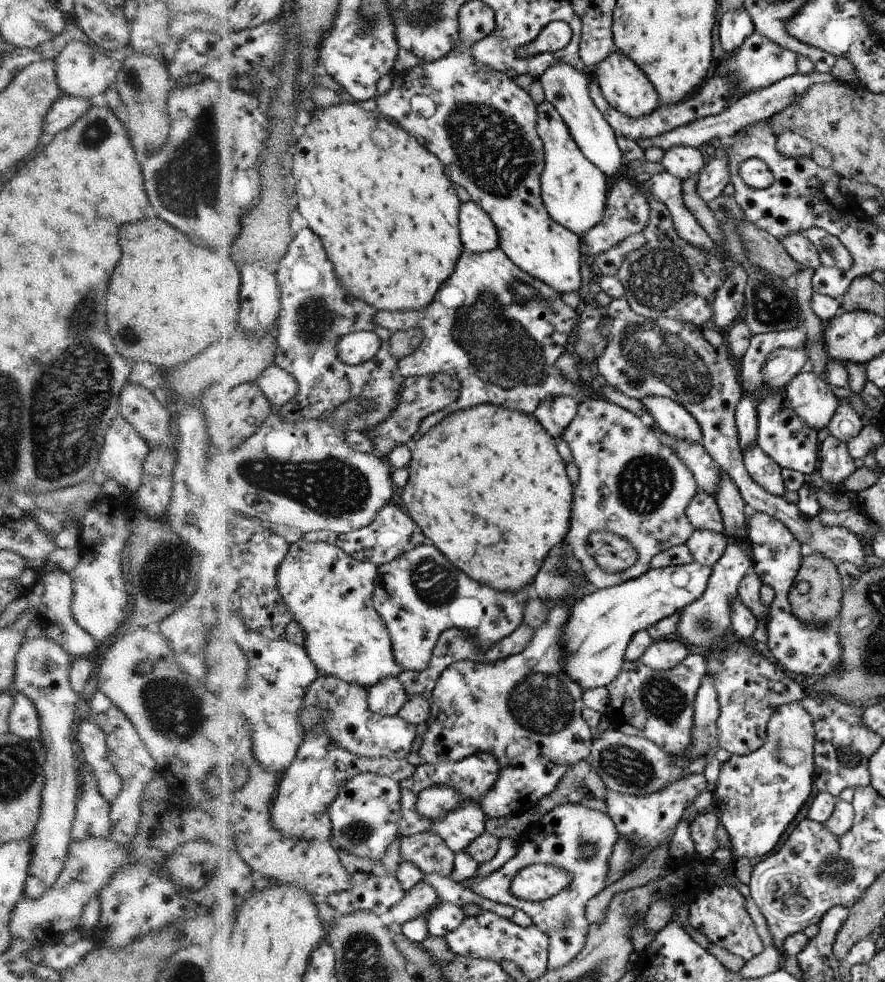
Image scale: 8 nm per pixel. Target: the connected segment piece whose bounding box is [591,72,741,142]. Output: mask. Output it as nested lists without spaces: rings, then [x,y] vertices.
[[[716,72],[716,74],[708,78],[708,82],[704,82],[704,86],[700,86],[700,90],[696,94],[692,94],[687,98],[684,98],[682,102],[678,104],[660,104],[659,108],[654,113],[647,114],[642,118],[630,118],[626,114],[620,114],[616,108],[612,108],[608,101],[602,96],[599,84],[592,82],[591,94],[595,99],[595,105],[599,107],[599,110],[603,113],[604,118],[611,123],[612,130],[616,130],[616,134],[624,136],[628,140],[642,140],[642,138],[654,138],[654,136],[660,136],[670,130],[696,122],[698,119],[708,118],[709,116],[718,116],[721,112],[724,112],[726,108],[739,97],[740,86],[738,82],[727,74]]]

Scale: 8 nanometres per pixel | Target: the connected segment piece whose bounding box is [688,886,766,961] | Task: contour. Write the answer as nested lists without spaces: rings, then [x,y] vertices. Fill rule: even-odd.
[[[720,886],[712,888],[699,894],[694,901],[689,902],[688,922],[694,930],[698,930],[716,946],[728,950],[745,961],[750,961],[757,954],[764,952],[765,946],[762,946],[754,922],[750,920],[750,915],[744,906],[745,898],[736,888]]]

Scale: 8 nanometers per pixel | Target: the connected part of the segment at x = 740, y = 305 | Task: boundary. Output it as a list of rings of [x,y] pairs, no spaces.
[[[738,264],[729,265],[729,271],[730,276],[724,281],[715,298],[715,316],[712,324],[716,325],[718,329],[726,328],[738,320],[745,308],[744,289],[748,284],[748,274]]]

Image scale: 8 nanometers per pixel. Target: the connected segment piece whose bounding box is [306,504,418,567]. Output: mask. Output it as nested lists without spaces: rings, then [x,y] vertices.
[[[389,504],[380,511],[379,517],[370,526],[343,534],[332,531],[312,531],[307,533],[306,539],[314,542],[334,543],[344,548],[354,558],[362,562],[373,562],[381,567],[394,562],[408,552],[406,546],[408,547],[410,544],[410,538],[414,534],[414,526],[416,525],[418,524],[412,515],[406,514],[400,506]]]

